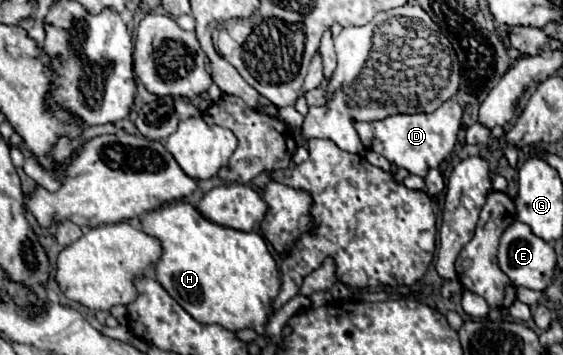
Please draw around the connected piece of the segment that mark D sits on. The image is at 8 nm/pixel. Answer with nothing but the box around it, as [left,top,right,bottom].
[354,98,462,178]

